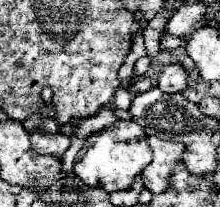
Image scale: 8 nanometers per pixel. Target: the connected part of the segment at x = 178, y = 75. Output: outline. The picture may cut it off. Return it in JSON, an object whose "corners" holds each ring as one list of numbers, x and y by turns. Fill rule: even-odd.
{"corners":[[165,64,157,78,157,88,161,88,167,94,175,94,185,90,187,86,187,74,181,64]]}

